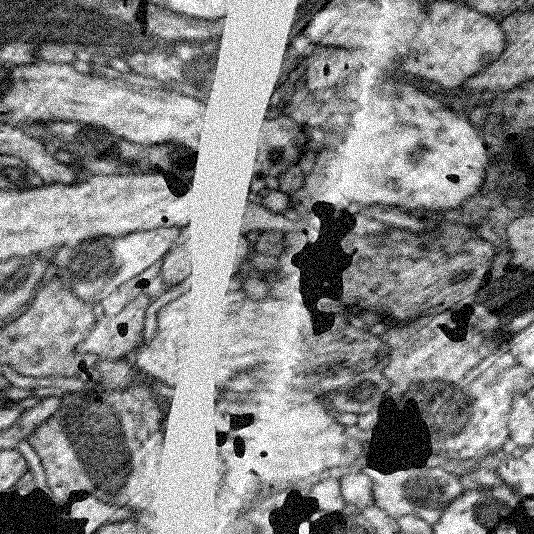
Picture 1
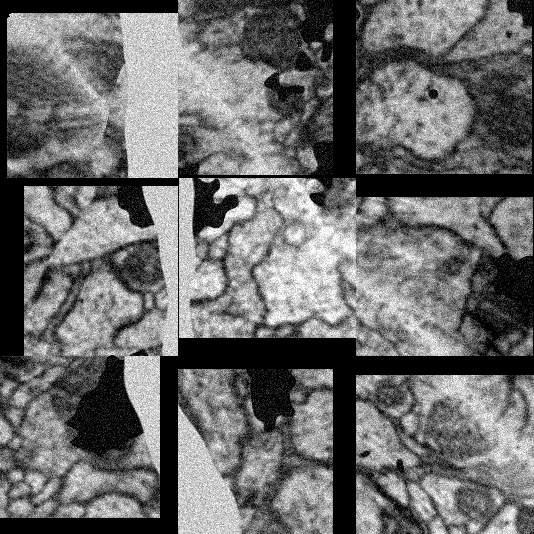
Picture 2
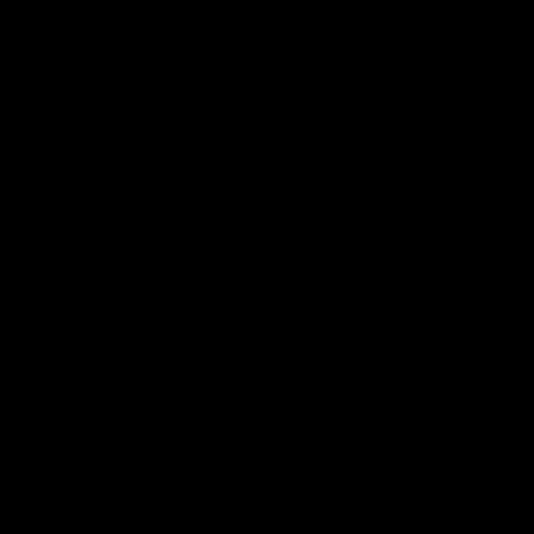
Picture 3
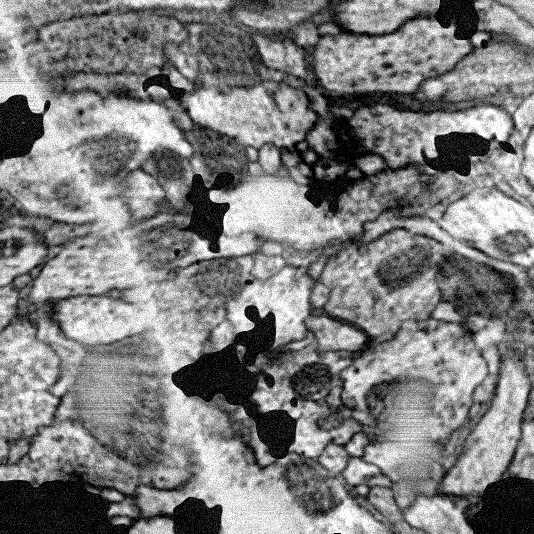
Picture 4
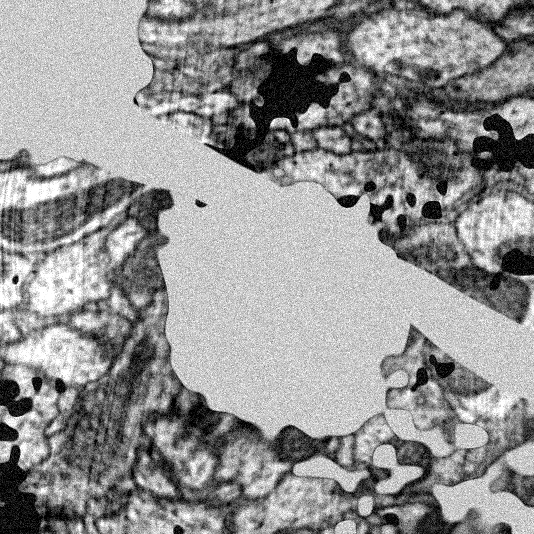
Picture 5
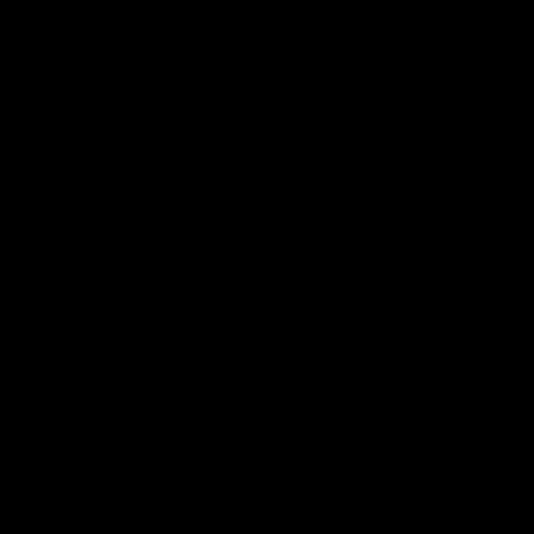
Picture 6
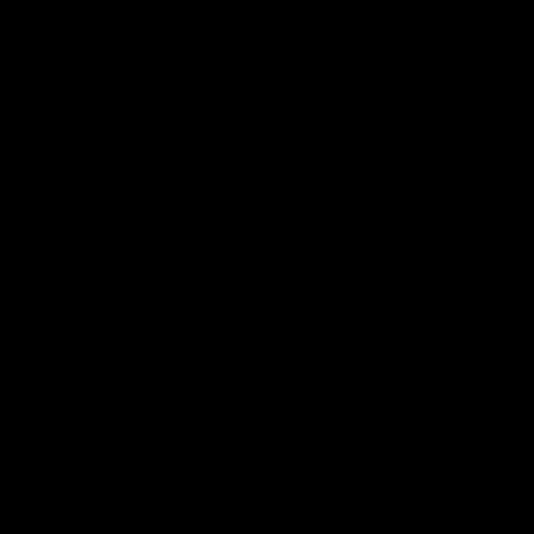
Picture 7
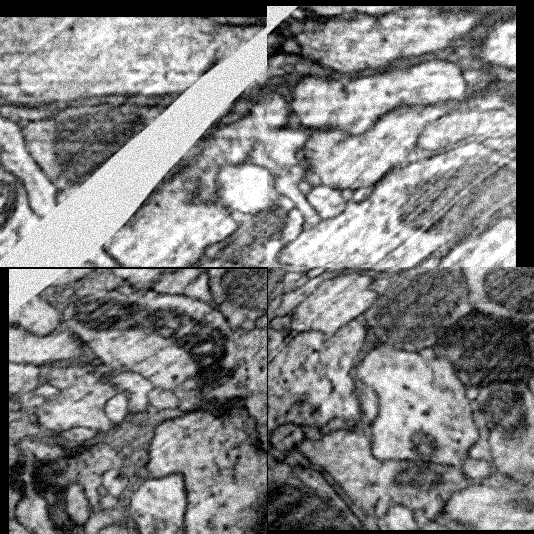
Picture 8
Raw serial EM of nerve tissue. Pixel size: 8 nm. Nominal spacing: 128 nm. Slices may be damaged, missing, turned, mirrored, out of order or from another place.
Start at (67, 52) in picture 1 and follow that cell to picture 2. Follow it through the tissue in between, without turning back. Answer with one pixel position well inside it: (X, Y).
(66, 110)

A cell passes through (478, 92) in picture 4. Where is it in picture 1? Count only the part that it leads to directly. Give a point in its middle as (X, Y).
(533, 41)

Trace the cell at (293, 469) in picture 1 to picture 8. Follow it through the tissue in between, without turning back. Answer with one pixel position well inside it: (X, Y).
(374, 486)

